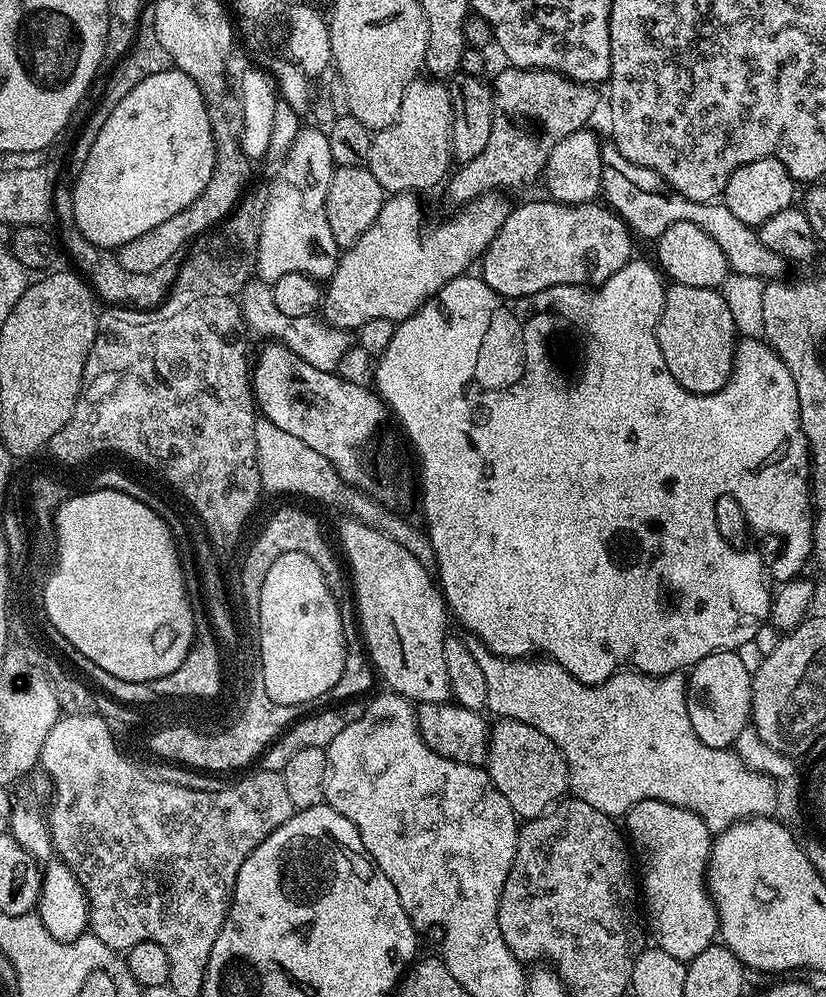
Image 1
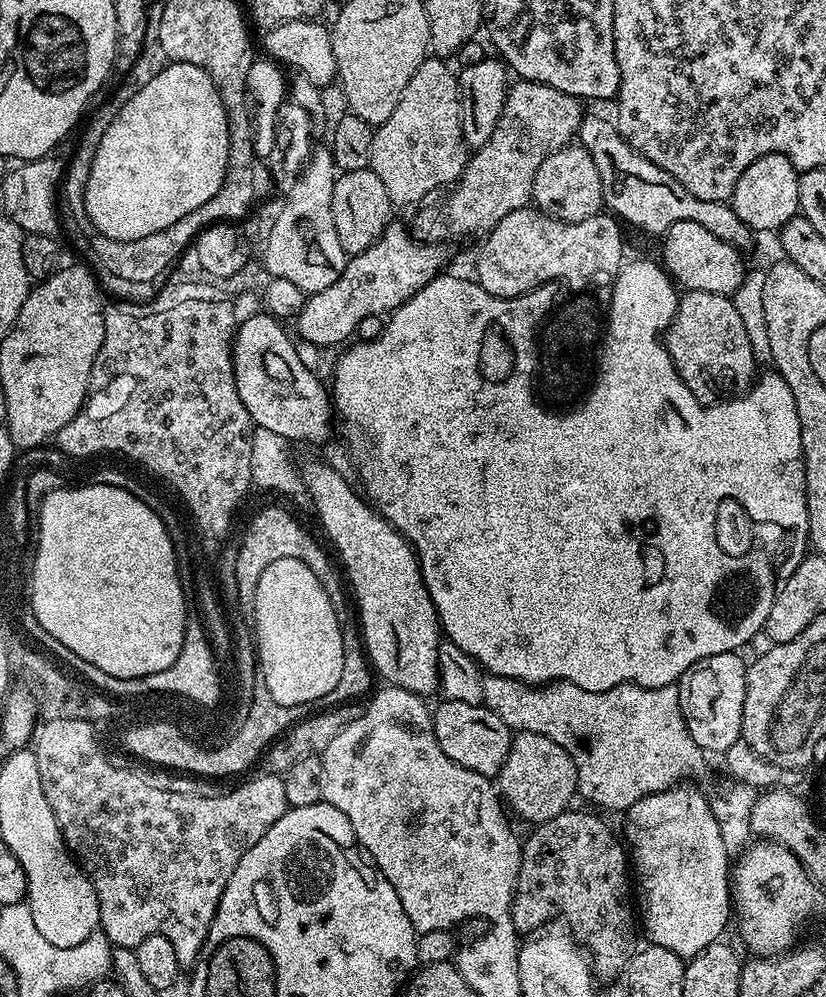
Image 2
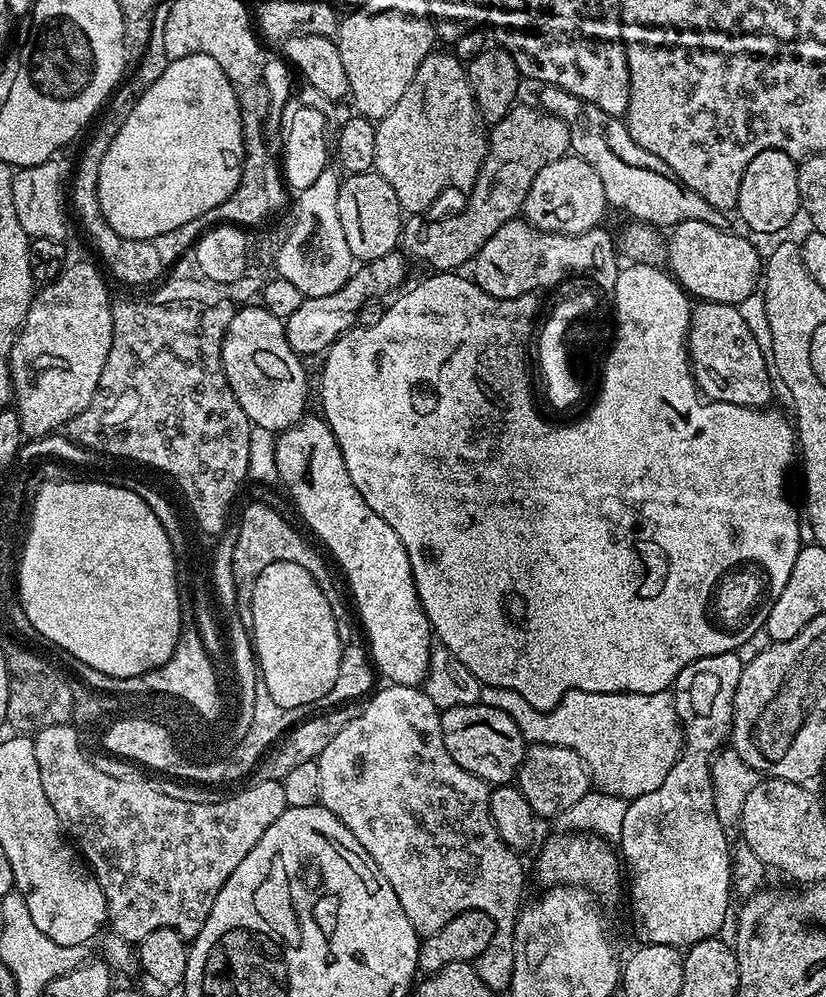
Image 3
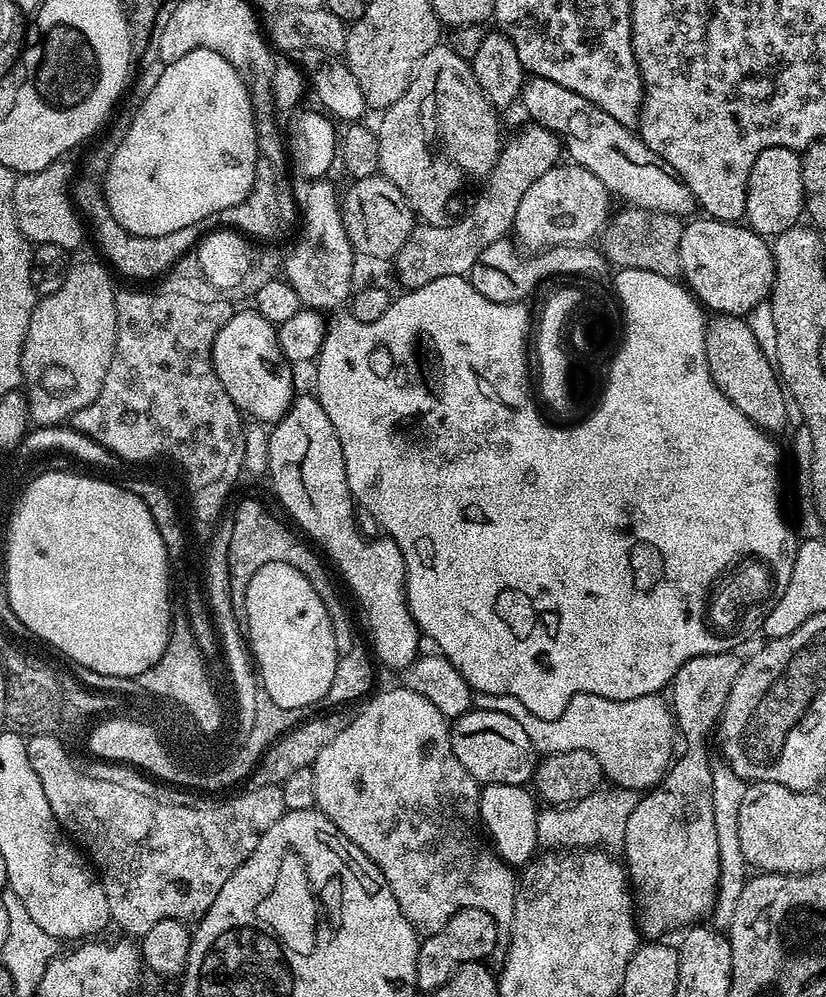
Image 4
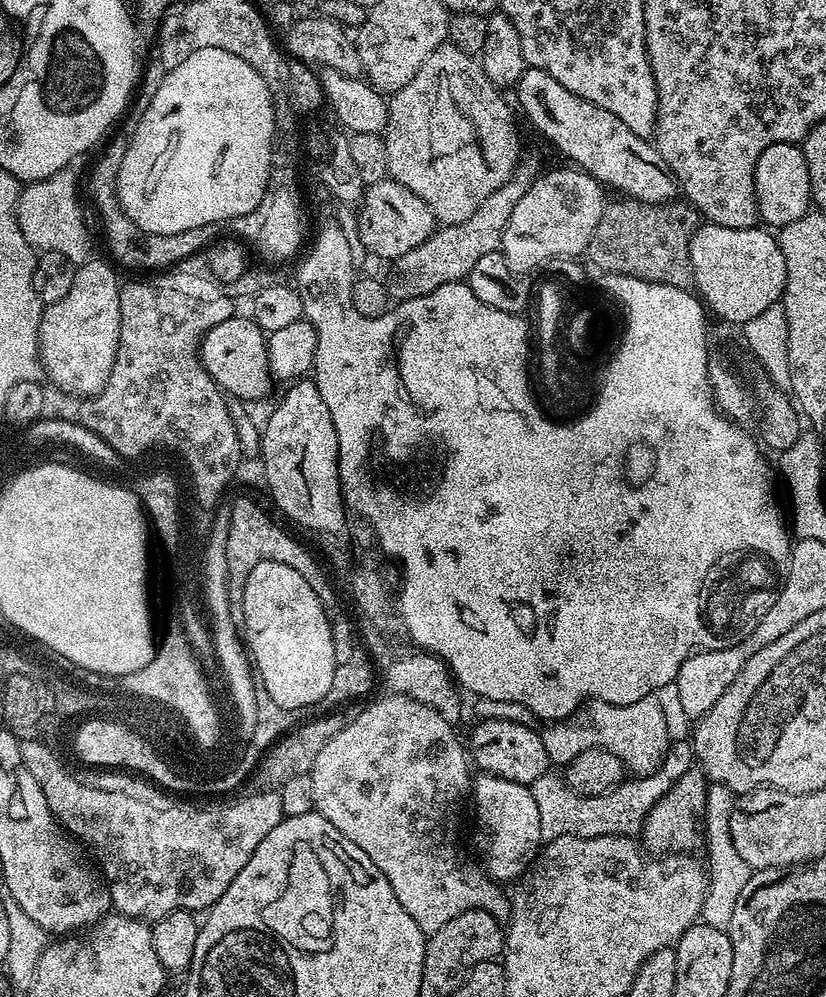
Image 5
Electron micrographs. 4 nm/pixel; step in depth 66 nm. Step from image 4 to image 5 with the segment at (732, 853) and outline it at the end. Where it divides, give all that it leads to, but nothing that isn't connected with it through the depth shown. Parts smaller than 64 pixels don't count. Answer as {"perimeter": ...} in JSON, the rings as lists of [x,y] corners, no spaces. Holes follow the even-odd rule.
{"perimeter":[[[711,783],[708,787],[707,806],[704,816],[704,848],[708,850],[706,866],[709,873],[708,894],[703,902],[701,919],[716,930],[727,932],[734,918],[735,907],[753,874],[748,862],[739,857],[730,837],[730,814],[735,808],[735,795],[724,784]]]}

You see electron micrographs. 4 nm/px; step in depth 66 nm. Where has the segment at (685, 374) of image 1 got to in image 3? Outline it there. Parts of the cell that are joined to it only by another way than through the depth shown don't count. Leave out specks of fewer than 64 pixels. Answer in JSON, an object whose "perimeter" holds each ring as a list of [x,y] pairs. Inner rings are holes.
{"perimeter":[[[705,300],[691,309],[688,317],[688,359],[701,397],[717,404],[743,404],[745,408],[763,409],[771,405],[768,403],[772,400],[774,376],[770,371],[769,357],[762,354],[737,305]]]}

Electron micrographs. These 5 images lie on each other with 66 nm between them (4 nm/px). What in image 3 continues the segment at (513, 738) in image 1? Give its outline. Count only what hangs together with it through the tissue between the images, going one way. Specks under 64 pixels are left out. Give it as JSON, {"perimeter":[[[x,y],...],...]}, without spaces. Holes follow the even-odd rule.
{"perimeter":[[[534,744],[525,751],[525,758],[517,772],[516,787],[537,817],[556,818],[588,793],[590,777],[587,766],[576,751],[553,744]]]}

